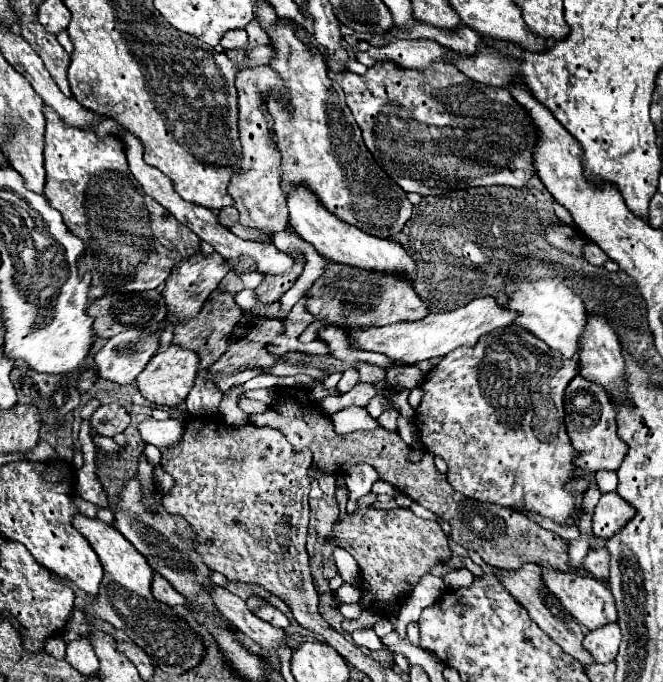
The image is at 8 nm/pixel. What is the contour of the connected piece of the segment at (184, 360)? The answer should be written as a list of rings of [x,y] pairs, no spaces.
[[[171,344],[167,350],[155,354],[149,364],[145,366],[145,370],[137,376],[135,384],[139,388],[139,392],[143,394],[143,398],[147,398],[149,402],[155,402],[159,406],[169,406],[169,408],[175,408],[179,406],[187,394],[191,392],[193,384],[195,384],[195,378],[197,378],[197,372],[199,372],[199,360],[197,360],[197,354],[195,352],[189,352],[177,344]]]

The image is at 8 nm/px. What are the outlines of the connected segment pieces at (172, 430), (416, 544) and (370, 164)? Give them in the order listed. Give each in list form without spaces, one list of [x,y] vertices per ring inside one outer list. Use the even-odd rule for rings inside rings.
[[[147,418],[147,420],[143,420],[139,424],[141,438],[147,444],[157,446],[161,452],[167,452],[169,448],[179,444],[181,436],[183,436],[183,430],[185,430],[185,422],[183,420],[175,420],[175,418],[169,418],[169,420]],[[155,422],[165,422],[165,424],[155,424]]]
[[[361,508],[333,526],[331,544],[345,548],[357,560],[363,584],[371,592],[371,604],[381,610],[389,610],[391,604],[399,604],[401,596],[409,596],[411,588],[435,562],[451,558],[447,534],[441,526],[433,520],[417,518],[409,508]]]
[[[259,2],[257,6],[257,20],[259,24],[267,30],[271,44],[277,52],[275,60],[271,62],[271,68],[277,70],[281,74],[281,78],[285,80],[285,86],[289,88],[289,100],[293,106],[293,118],[285,116],[279,96],[273,94],[269,98],[269,114],[273,116],[275,122],[275,136],[277,136],[277,144],[283,152],[283,190],[285,196],[289,196],[289,188],[293,186],[305,186],[309,188],[319,202],[323,204],[323,208],[327,212],[331,212],[333,216],[337,216],[339,220],[361,228],[363,232],[371,234],[371,236],[379,236],[379,238],[393,238],[395,234],[399,234],[405,226],[405,222],[411,218],[413,212],[413,204],[407,200],[407,194],[387,176],[387,172],[383,172],[379,168],[379,164],[375,162],[375,158],[371,156],[371,152],[365,148],[363,138],[361,138],[361,130],[355,124],[351,110],[345,104],[345,96],[343,90],[337,82],[333,82],[327,74],[327,64],[321,56],[321,52],[313,52],[309,50],[309,44],[299,40],[293,32],[291,26],[285,24],[277,24],[277,14],[273,10],[273,6],[269,6],[267,2]]]

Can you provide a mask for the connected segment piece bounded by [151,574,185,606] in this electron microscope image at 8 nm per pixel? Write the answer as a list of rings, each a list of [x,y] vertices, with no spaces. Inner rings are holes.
[[[161,574],[153,576],[151,592],[153,592],[153,598],[163,602],[163,604],[169,604],[169,606],[181,606],[181,604],[185,604],[185,598]]]

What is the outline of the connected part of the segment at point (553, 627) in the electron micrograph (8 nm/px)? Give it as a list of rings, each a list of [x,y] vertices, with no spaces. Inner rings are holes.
[[[525,564],[519,570],[499,570],[499,580],[527,608],[533,622],[539,624],[541,630],[545,634],[549,634],[555,644],[559,644],[567,654],[577,658],[583,666],[595,664],[593,656],[589,656],[589,652],[585,652],[585,648],[581,644],[581,626],[573,620],[573,616],[569,616],[569,612],[565,612],[565,608],[561,608],[561,602],[557,600],[557,596],[553,596],[553,592],[549,592],[549,588],[545,588],[545,584],[541,580],[541,568],[537,564]]]

